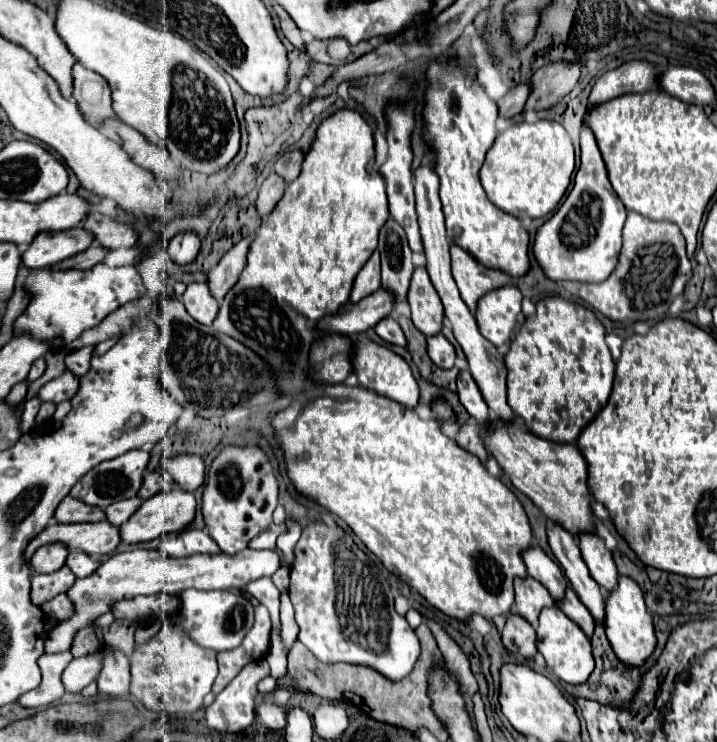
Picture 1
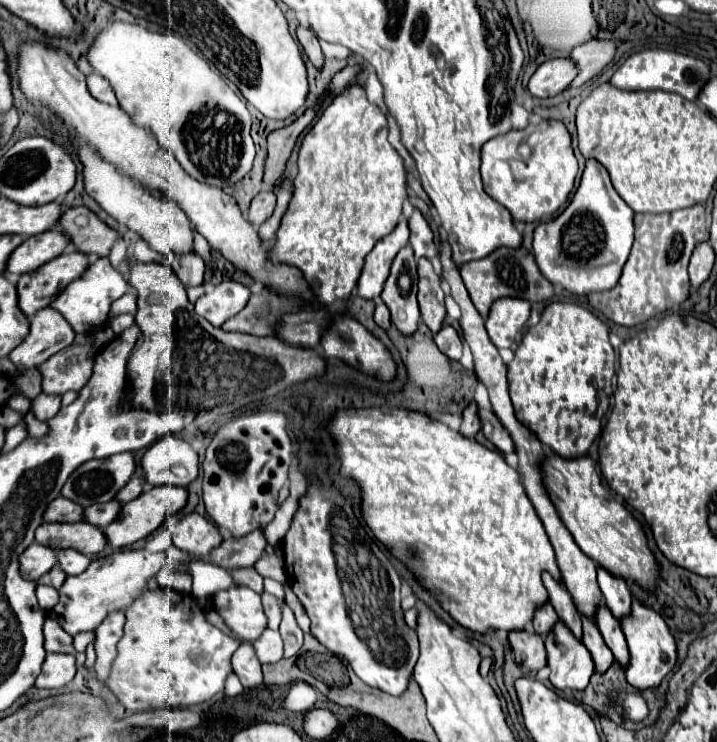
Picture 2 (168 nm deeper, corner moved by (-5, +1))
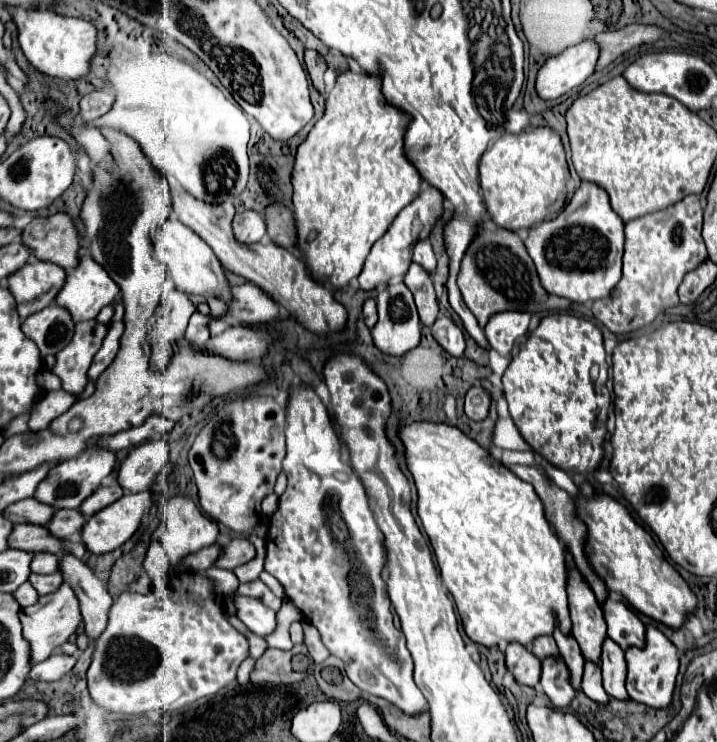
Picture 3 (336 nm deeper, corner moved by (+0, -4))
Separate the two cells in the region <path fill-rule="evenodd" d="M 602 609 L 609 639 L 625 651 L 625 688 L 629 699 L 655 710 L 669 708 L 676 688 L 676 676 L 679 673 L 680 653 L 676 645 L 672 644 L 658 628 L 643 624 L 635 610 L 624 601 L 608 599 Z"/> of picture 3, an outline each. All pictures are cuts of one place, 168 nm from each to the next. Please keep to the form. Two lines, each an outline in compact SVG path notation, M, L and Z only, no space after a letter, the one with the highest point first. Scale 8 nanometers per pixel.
M608 599L603 605L609 639L626 649L644 649L647 645L647 625L643 624L635 610L624 601Z
M647 625L647 645L644 649L626 649L626 677L625 688L628 691L629 699L652 707L655 710L669 708L676 688L676 676L679 671L680 653L676 645L658 628Z

